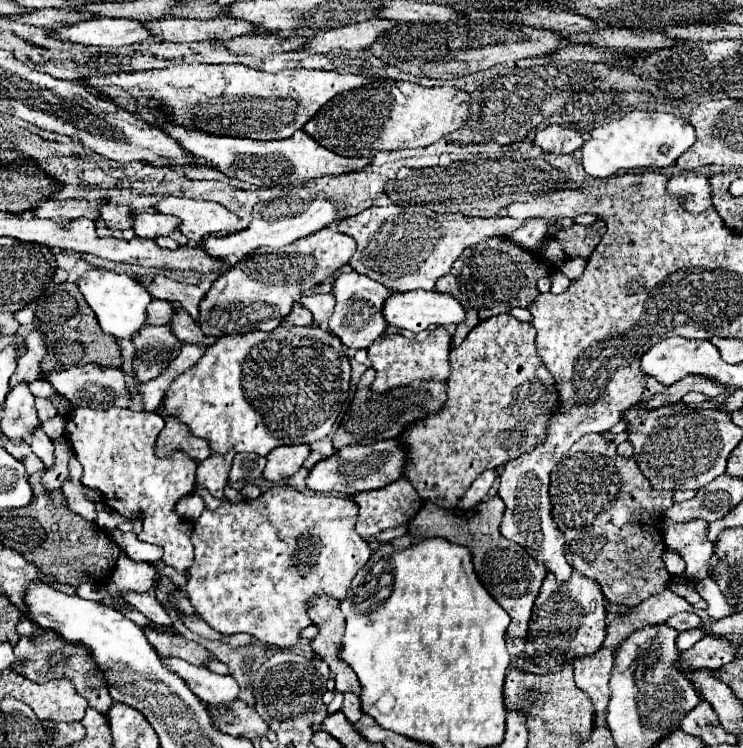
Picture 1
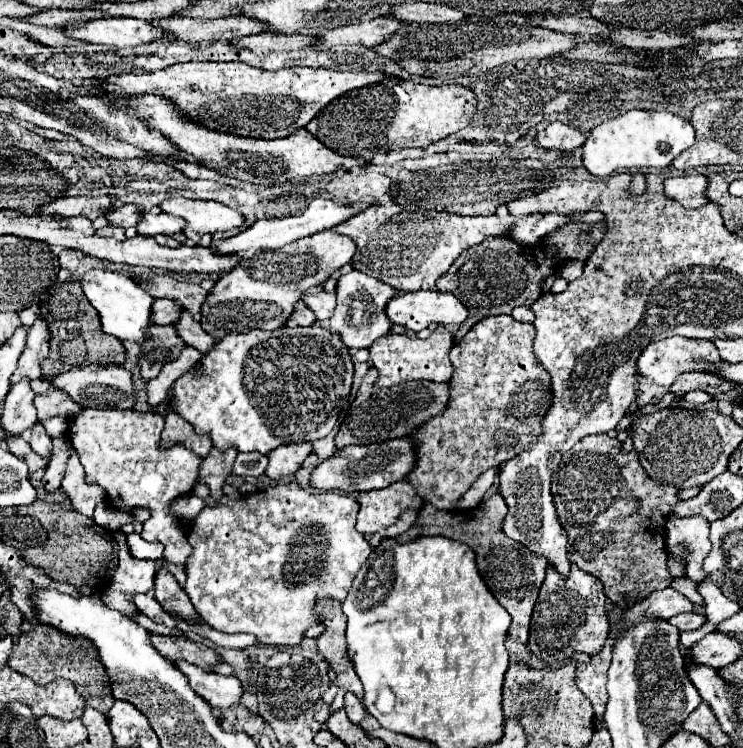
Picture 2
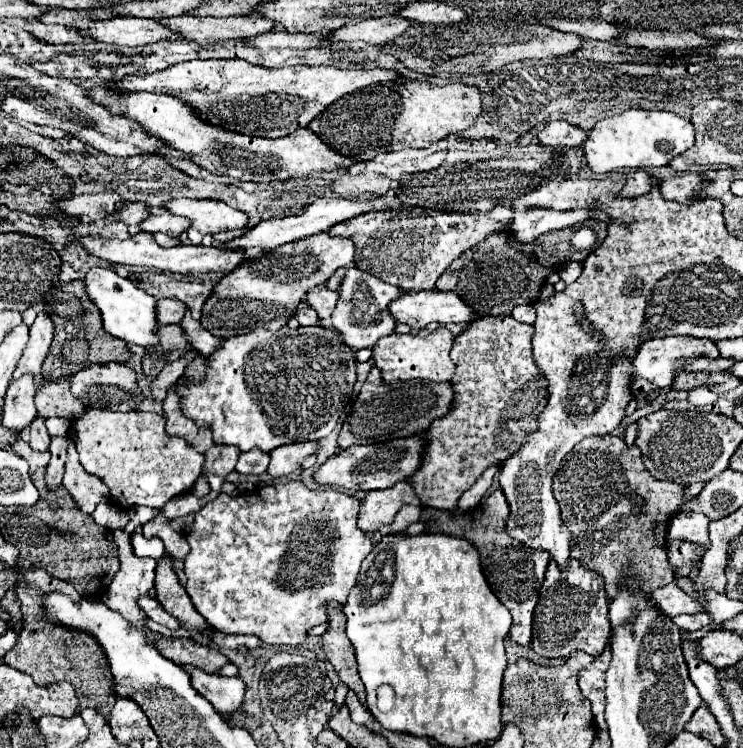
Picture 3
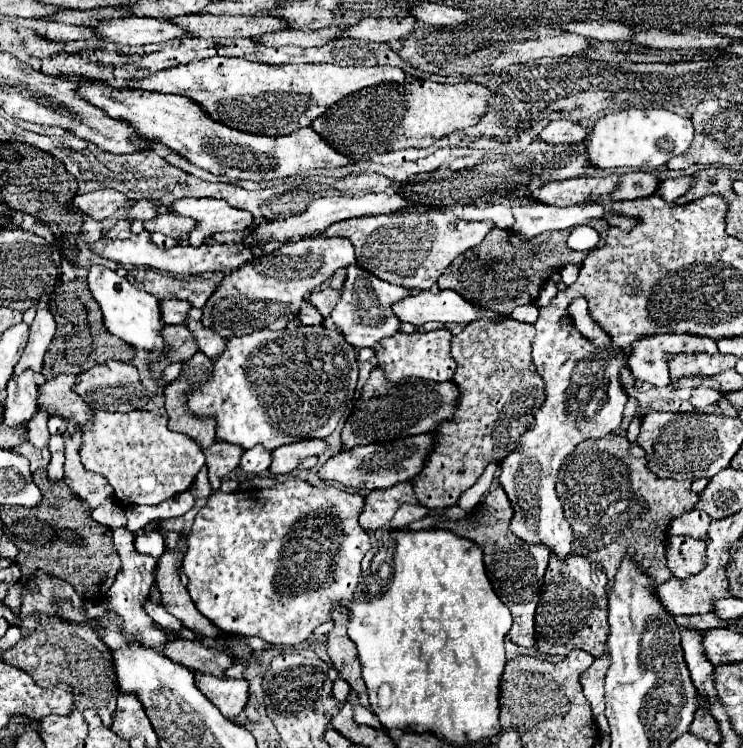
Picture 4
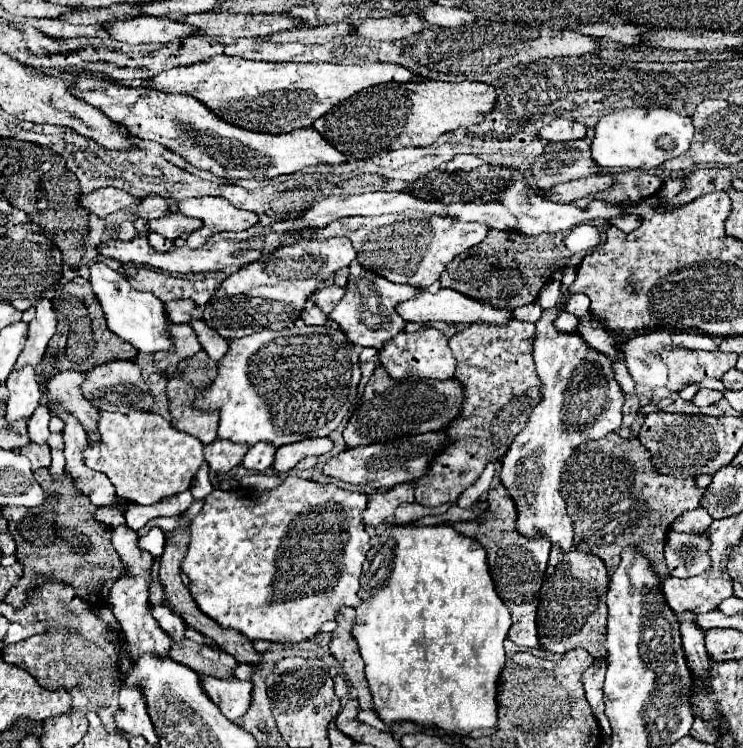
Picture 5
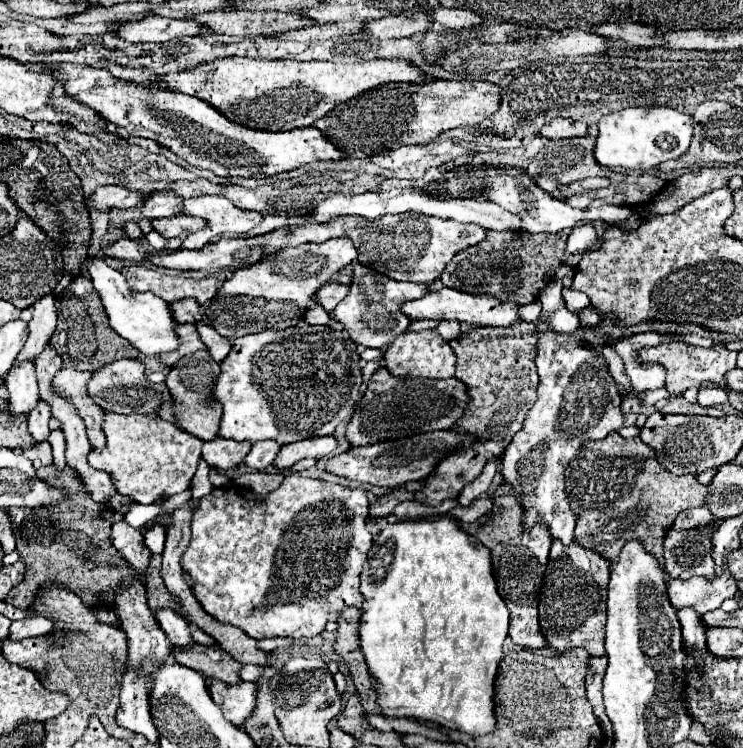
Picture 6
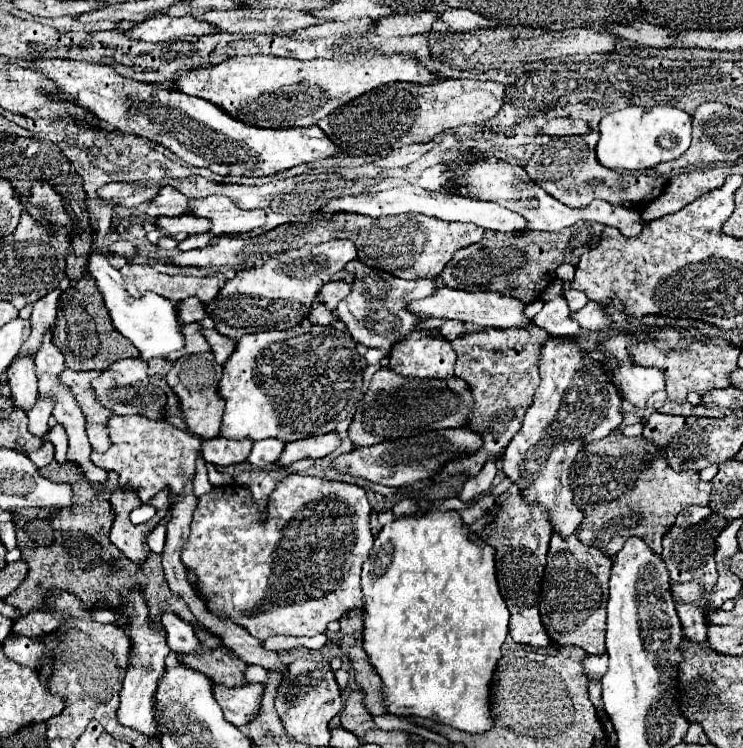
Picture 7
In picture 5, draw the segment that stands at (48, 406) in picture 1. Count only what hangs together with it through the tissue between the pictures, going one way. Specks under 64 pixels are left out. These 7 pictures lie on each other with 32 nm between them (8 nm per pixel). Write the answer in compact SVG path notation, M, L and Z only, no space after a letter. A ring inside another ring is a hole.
M58 372L46 382L46 398L44 404L58 402L66 412L76 416L84 428L94 428L94 420L98 420L98 410L88 404L88 400L78 392L78 384L82 384L84 372Z

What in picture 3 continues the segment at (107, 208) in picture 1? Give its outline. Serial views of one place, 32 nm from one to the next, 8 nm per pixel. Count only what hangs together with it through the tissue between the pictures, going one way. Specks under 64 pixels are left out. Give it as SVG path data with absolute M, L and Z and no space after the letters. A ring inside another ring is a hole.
M134 202L134 204L122 206L118 214L112 214L112 218L118 220L118 222L124 222L126 226L132 226L132 224L138 224L138 222L146 220L146 214L150 214L148 208L146 208L146 204Z

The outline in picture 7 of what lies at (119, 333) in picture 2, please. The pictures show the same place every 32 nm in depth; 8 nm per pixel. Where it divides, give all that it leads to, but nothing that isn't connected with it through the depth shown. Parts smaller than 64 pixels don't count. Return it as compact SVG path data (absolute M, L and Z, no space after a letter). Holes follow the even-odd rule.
M100 252L92 254L92 264L88 262L88 272L96 280L96 288L104 298L104 306L108 308L112 326L142 352L144 360L160 358L182 348L184 336L180 334L180 320L176 314L176 304L172 300L166 300L154 292L146 292L142 298L130 296L124 288L120 272L112 268L106 256Z

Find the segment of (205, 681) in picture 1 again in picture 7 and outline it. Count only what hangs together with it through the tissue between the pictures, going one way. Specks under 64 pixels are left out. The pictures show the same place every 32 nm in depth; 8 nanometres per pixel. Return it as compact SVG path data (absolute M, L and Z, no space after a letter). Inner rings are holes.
M214 684L214 698L220 704L224 718L242 728L250 720L254 720L260 708L260 696L264 686L262 684L244 684L244 686L222 686Z

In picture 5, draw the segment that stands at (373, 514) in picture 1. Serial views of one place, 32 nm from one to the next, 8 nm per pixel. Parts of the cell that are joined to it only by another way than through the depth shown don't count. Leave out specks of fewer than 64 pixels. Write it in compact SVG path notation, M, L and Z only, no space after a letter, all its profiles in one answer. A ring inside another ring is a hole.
M398 484L390 490L372 492L368 496L368 504L362 514L362 524L364 526L388 524L394 518L394 510L404 502L416 502L414 490L410 484Z

